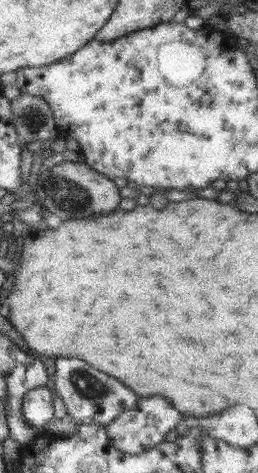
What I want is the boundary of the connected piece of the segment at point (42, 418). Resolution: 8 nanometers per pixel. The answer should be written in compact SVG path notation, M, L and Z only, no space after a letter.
M46 387L32 389L23 400L24 418L32 426L45 428L54 418L54 396Z

